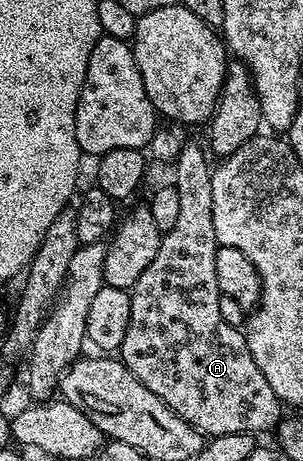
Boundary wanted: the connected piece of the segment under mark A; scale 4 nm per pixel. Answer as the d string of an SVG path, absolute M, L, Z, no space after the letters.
M188 143L173 162L173 184L179 196L179 218L173 231L163 234L161 247L157 247L153 263L145 267L141 279L137 279L129 291L129 331L117 353L126 369L141 384L149 387L157 399L164 401L174 413L185 419L185 423L200 433L211 437L234 433L262 435L266 429L271 431L278 426L285 409L273 387L269 387L265 375L261 375L261 367L253 363L246 336L240 330L229 327L221 315L221 294L217 287L217 251L220 243L213 231L213 165L207 162L208 150L204 146L203 149Z

